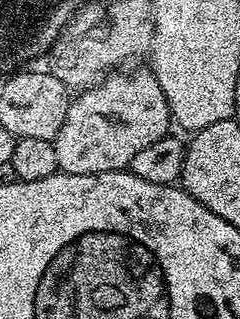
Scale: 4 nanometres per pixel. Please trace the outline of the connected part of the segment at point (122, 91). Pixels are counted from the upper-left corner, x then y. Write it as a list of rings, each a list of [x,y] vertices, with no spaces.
[[[148,67],[132,70],[114,70],[96,84],[86,87],[82,96],[74,95],[69,102],[67,118],[63,118],[63,126],[59,126],[59,134],[53,140],[55,146],[55,162],[60,171],[67,174],[103,174],[128,169],[131,158],[151,146],[151,142],[159,142],[159,138],[170,135],[171,117],[167,98],[163,98],[163,90],[155,74]]]

